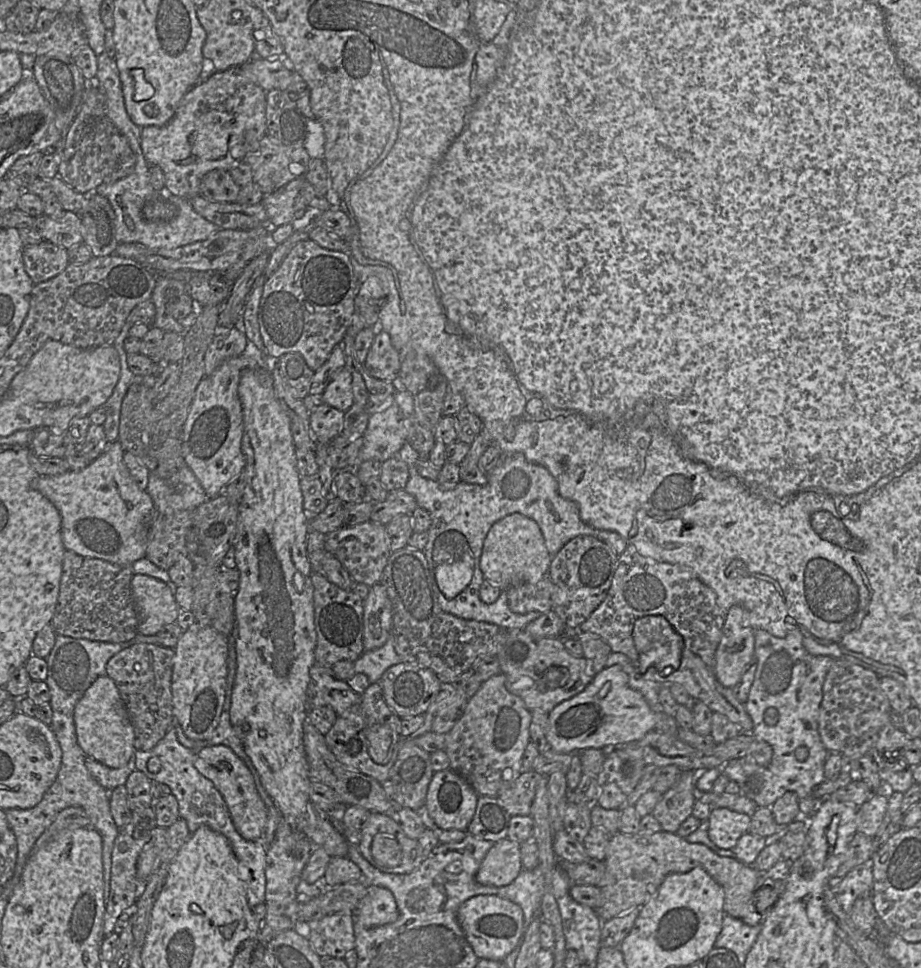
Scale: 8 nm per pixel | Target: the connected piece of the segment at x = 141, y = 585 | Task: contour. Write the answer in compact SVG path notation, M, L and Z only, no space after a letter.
M133 574L131 588L140 634L157 635L164 626L176 622L178 604L167 584L148 575Z

